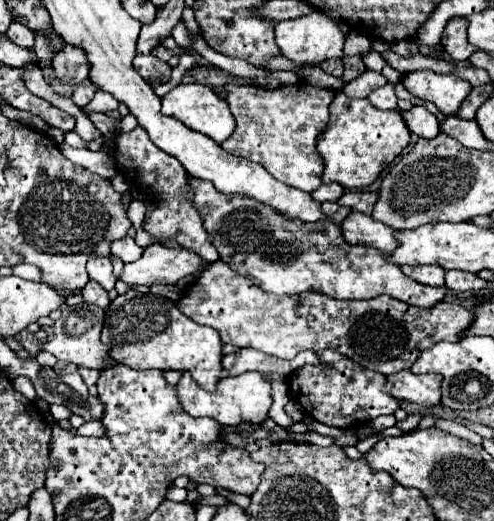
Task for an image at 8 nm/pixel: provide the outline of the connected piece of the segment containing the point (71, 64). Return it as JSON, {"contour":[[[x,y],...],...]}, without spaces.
{"contour":[[[65,45],[63,51],[53,57],[53,69],[63,83],[81,83],[89,77],[91,65],[81,47]]]}

